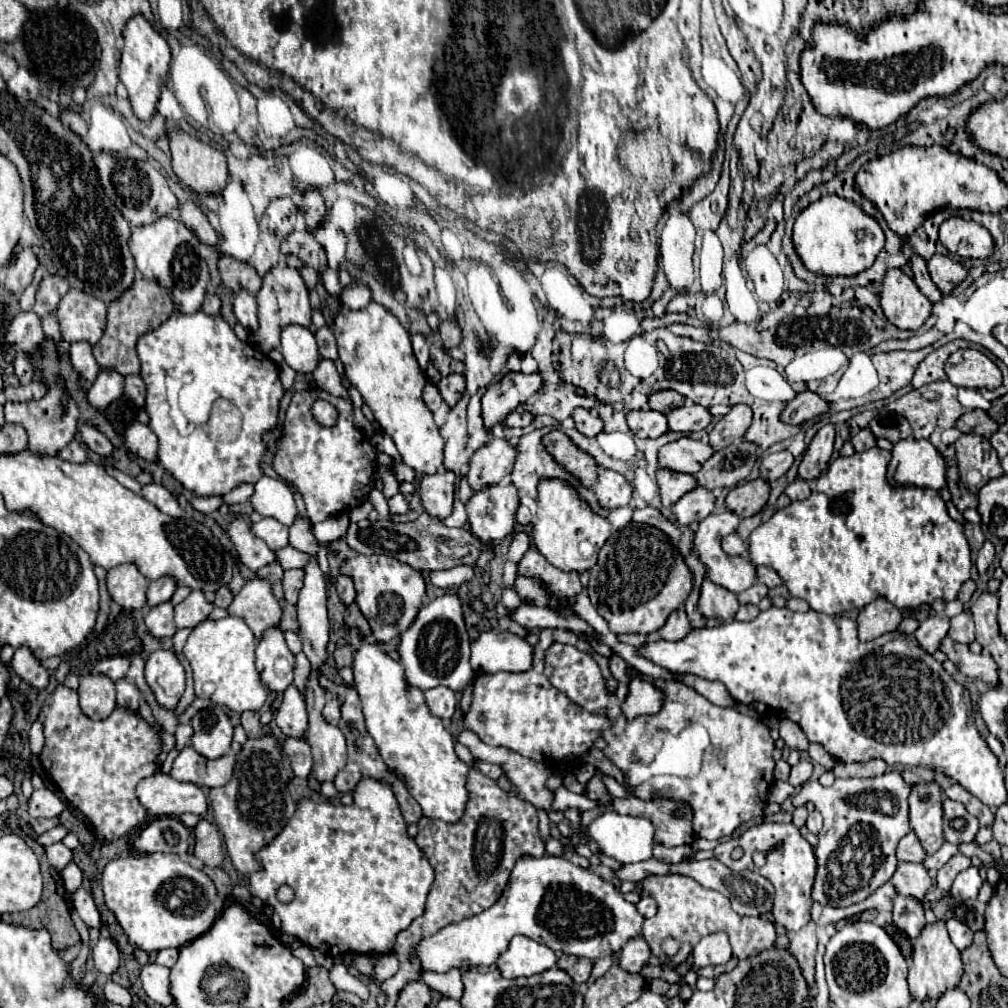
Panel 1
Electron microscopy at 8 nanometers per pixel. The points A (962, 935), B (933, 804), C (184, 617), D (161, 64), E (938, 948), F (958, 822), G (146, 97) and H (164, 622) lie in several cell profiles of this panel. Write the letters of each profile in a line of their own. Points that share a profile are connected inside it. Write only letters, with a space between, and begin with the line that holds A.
A
B
C
D G
E
F
H

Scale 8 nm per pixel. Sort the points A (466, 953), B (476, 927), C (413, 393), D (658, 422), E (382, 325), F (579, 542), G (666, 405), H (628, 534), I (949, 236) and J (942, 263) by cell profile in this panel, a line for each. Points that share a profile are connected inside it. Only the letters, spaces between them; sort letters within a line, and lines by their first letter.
A B
C E
D
F
G
H
I
J

